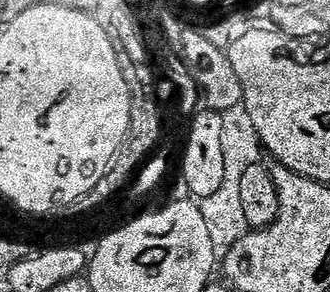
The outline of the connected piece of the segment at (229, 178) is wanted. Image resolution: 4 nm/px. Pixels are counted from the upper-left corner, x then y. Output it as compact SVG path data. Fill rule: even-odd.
M244 103L234 105L231 109L221 112L221 116L224 121L224 179L215 194L210 194L209 197L199 202L201 212L204 213L204 221L208 224L208 233L212 240L213 249L220 255L233 250L234 246L250 230L241 204L241 177L243 177L249 166L260 163L264 157L264 149L261 145L259 133L256 131L252 115Z

